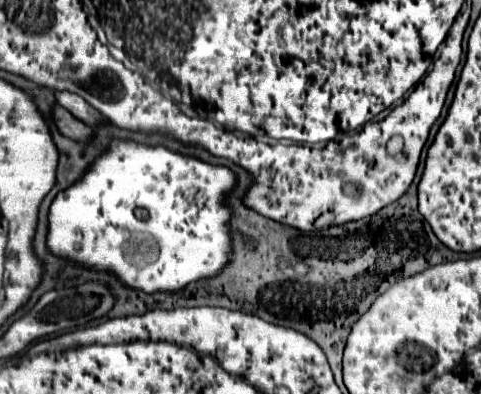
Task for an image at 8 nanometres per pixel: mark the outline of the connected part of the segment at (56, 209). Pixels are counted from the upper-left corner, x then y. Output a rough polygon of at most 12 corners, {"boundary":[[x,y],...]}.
{"boundary":[[113,141],[47,247],[145,293],[229,261],[235,173]]}

